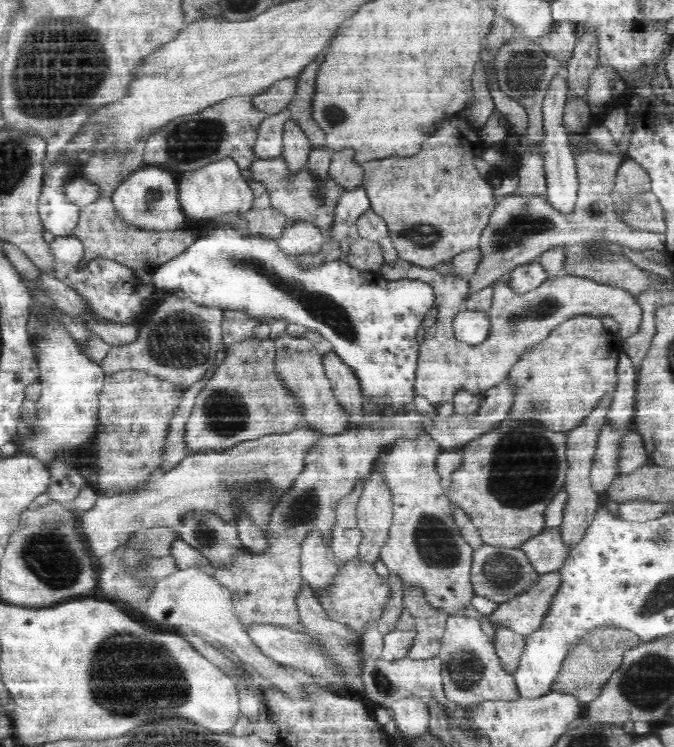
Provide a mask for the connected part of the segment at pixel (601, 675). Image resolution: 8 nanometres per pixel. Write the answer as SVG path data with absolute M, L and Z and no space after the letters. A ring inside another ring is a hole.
M604 623L582 631L577 639L569 644L566 654L559 666L559 673L552 684L552 691L578 695L585 703L592 702L601 692L611 676L622 666L624 654L643 640L638 634L616 623Z

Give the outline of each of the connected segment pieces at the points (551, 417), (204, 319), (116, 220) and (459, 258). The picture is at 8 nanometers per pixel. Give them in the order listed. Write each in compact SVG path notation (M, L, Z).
M577 314L564 319L544 340L524 352L508 376L518 383L516 404L509 417L534 419L532 428L544 426L570 432L591 413L606 391L616 388L621 353L621 340L603 327L598 316Z
M170 291L170 294L164 294L160 298L160 302L146 316L144 315L142 321L138 323L140 329L136 334L136 338L125 343L110 345L110 350L102 360L100 366L104 369L105 374L124 369L145 370L158 375L160 378L182 383L184 386L190 386L206 376L208 370L215 363L217 354L225 350L222 328L224 316L226 316L224 312L225 310L218 307L198 304L190 297L176 297L176 291Z
M112 195L100 197L94 204L82 207L80 222L74 232L75 237L82 242L86 258L103 258L117 262L122 266L136 269L153 270L163 262L174 258L187 246L194 242L195 232L184 229L178 231L155 231L126 221L126 217L118 211L112 202Z
M458 114L458 120L452 118L452 122L448 122L440 134L434 134L428 138L428 142L424 142L420 154L410 158L386 158L361 163L365 170L361 184L366 187L371 208L387 222L389 236L396 245L398 257L423 267L433 267L436 263L452 260L456 271L462 276L474 275L478 270L484 260L480 243L495 206L489 184L472 163L484 148L477 138L477 131L467 124L467 118L464 120L464 114Z

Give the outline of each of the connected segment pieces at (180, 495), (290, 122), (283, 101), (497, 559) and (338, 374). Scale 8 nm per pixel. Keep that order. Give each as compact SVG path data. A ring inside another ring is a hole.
M304 426L282 435L270 434L249 442L240 442L228 449L195 452L168 474L158 476L148 490L142 490L136 496L101 494L97 508L82 515L82 532L88 537L92 553L98 556L116 550L124 539L138 531L155 527L178 528L188 516L194 515L213 515L224 524L234 527L243 516L265 536L272 536L275 513L287 498L288 492L296 486L296 481L307 470L307 458L311 451L319 446L325 436L325 432L318 427Z
M290 118L284 123L281 156L288 159L292 171L299 170L306 164L310 149L313 147L298 121Z
M296 73L277 80L263 93L258 94L256 105L270 115L288 109L298 91L298 78L300 74Z
M454 509L455 524L459 526L462 538L473 550L471 566L471 584L475 594L484 596L494 602L504 603L514 600L516 596L528 592L532 586L541 580L541 573L534 567L528 554L521 547L505 547L484 544L480 531L471 524L468 517Z
M333 348L321 355L321 361L334 396L344 409L354 415L352 425L360 426L363 422L359 420L359 410L365 396L356 369L346 364Z

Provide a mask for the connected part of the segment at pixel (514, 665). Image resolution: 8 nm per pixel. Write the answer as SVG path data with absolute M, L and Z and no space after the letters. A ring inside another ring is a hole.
M500 628L500 630L496 631L494 646L502 670L512 677L518 670L520 658L526 646L526 639L505 630L505 628Z

